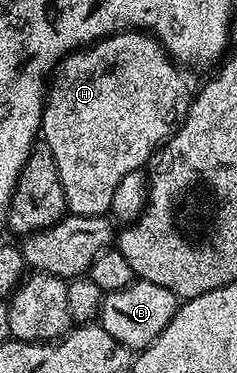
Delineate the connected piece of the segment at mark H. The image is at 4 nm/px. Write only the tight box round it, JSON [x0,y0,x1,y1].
[41,31,191,215]

